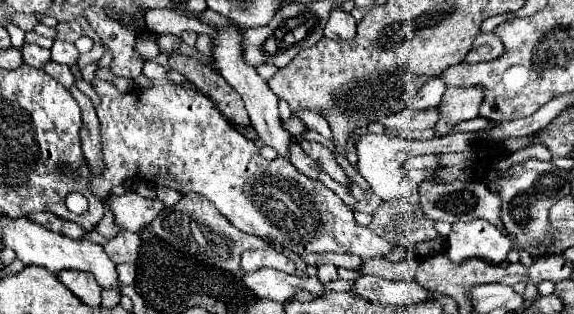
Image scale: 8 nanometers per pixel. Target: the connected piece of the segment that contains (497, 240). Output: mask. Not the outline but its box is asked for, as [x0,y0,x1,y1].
[447,221,509,265]

